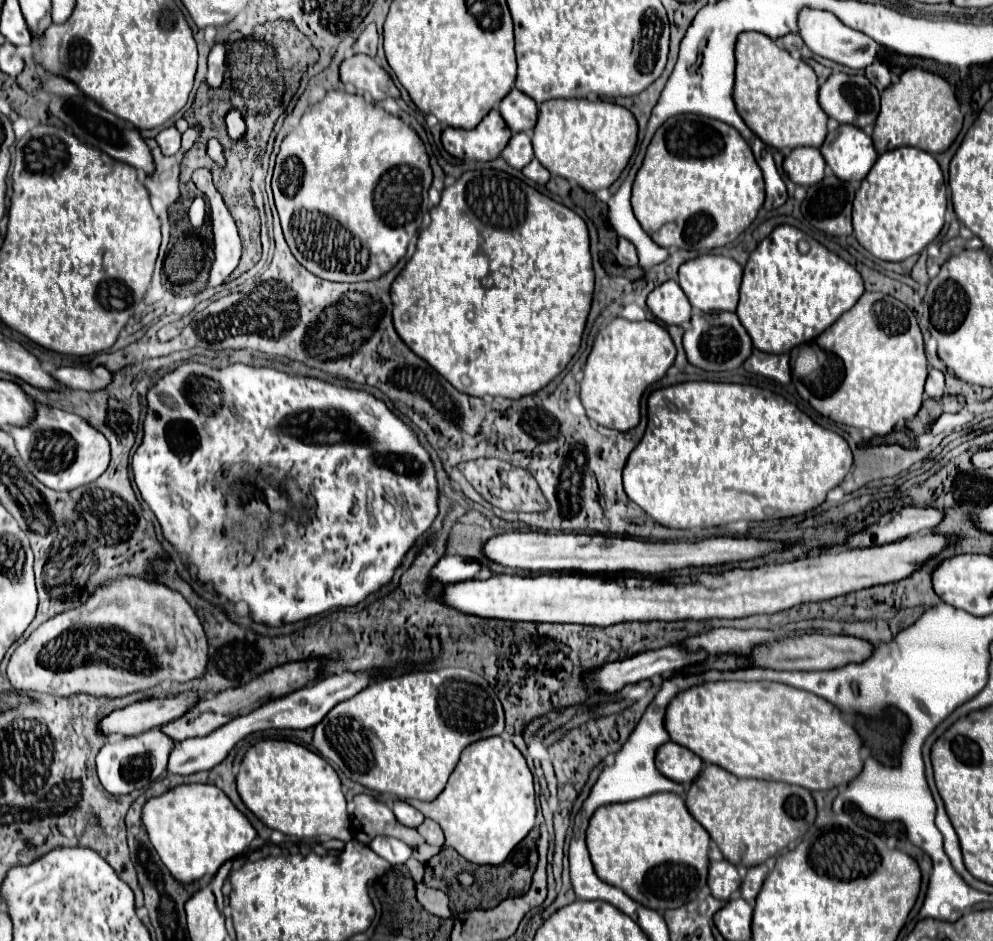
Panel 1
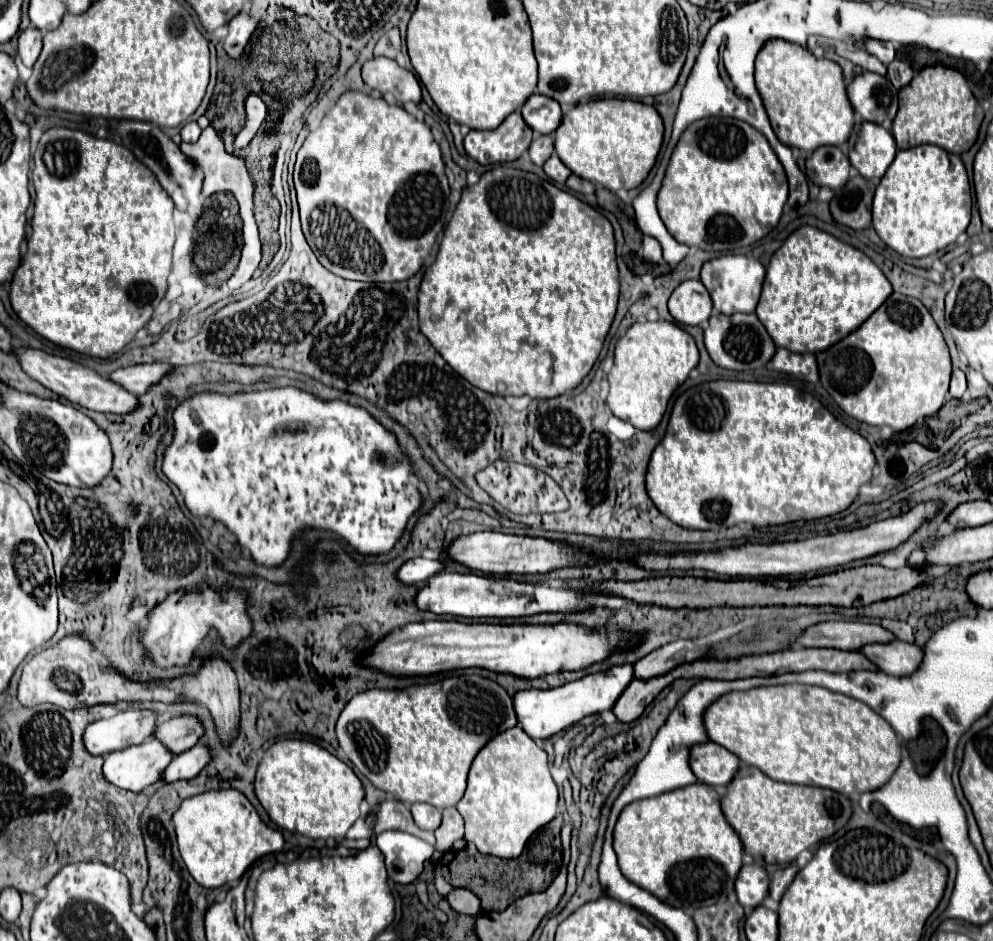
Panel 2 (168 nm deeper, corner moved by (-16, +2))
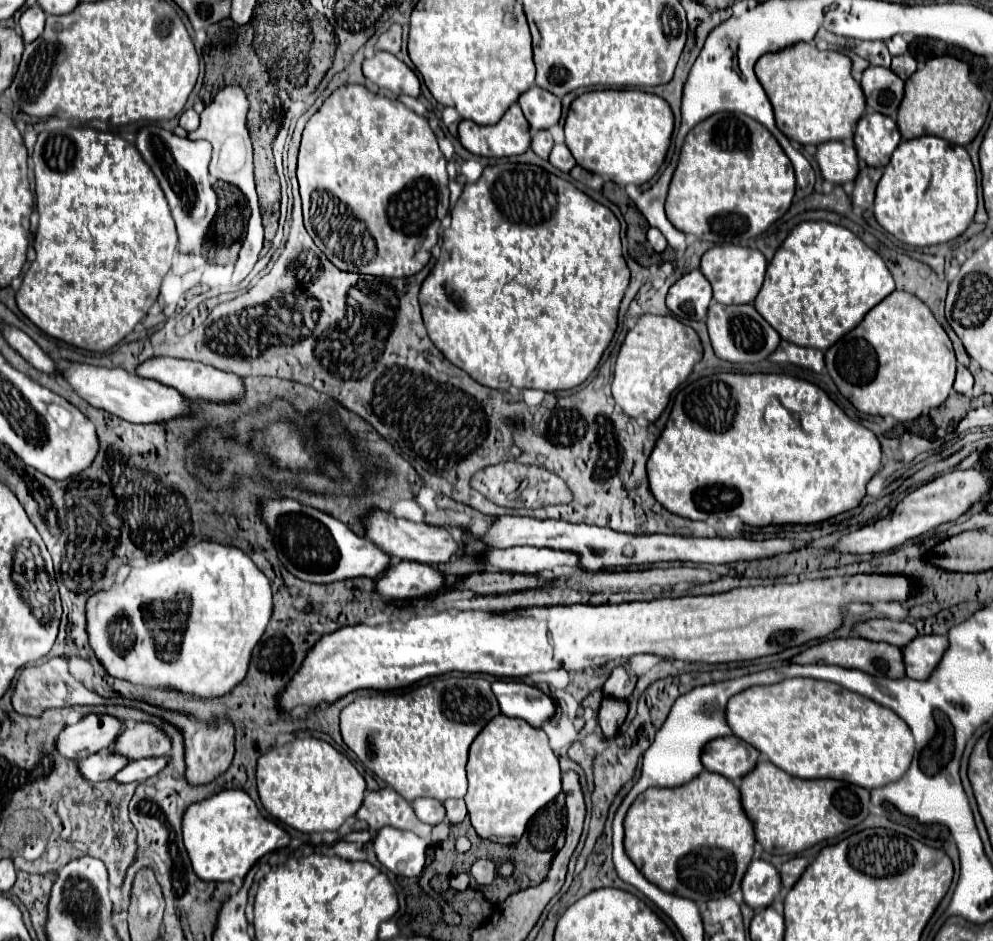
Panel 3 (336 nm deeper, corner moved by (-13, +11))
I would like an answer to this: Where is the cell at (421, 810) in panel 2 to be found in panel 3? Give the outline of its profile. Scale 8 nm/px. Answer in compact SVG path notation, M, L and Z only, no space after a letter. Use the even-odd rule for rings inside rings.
M419 797L415 799L413 803L413 809L415 809L415 815L423 821L423 823L429 823L429 825L437 825L445 819L445 807L441 801L437 799L429 799L429 797Z

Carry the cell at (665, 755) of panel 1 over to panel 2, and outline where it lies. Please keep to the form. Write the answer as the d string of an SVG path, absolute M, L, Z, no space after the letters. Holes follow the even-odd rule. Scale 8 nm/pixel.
M714 742L694 744L690 748L690 768L702 784L726 786L738 770L740 760Z

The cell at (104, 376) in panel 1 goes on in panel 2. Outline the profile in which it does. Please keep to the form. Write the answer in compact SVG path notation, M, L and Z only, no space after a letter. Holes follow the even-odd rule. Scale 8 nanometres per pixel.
M154 362L154 364L136 364L136 366L126 366L114 370L108 378L122 388L130 390L132 394L144 394L152 384L160 382L162 374L168 372L172 366L166 362Z

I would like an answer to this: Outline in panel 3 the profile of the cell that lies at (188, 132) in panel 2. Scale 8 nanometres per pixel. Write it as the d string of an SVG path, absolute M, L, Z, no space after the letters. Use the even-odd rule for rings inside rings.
M187 109L183 115L181 115L181 121L179 125L187 131L195 131L199 127L199 113L195 113L193 109Z

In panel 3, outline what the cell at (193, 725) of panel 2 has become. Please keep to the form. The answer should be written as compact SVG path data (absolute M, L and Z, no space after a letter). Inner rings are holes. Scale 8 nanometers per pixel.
M135 723L121 729L113 743L113 753L129 761L143 757L163 757L163 749L171 749L169 739L151 723Z

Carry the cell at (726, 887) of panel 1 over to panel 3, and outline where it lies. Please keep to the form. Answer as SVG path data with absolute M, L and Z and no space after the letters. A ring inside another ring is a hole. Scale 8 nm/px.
M755 859L755 861L751 861L751 865L743 877L741 889L743 889L745 903L751 909L765 909L765 907L773 905L773 901L781 893L779 871L771 863L767 863L763 859Z

